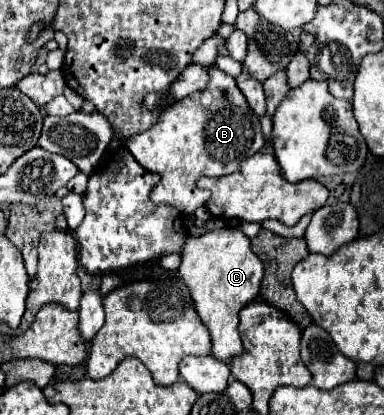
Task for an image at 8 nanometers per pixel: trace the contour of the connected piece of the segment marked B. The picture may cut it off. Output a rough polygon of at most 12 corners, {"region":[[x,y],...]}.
{"region":[[212,66],[128,140],[162,176],[154,204],[194,214],[202,176],[238,170],[264,148],[236,80]]}

